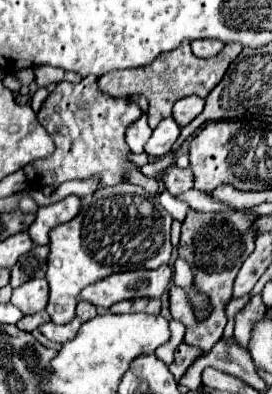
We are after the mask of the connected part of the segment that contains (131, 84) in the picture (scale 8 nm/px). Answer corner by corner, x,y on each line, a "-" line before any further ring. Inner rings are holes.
183,40
183,44
179,44
179,48
165,52
163,56
159,56
157,60
153,60
151,64
147,64
143,68
115,70
115,72
101,76
99,90
113,98
121,98
127,94
143,94
149,100
149,126
155,128
163,118
167,118
171,114
171,108
179,98
185,98
191,94
205,98
221,82
229,64
239,56
241,50
243,50
241,44
225,44
223,52
219,52
215,58
205,60
205,58
197,58
191,52
189,40

